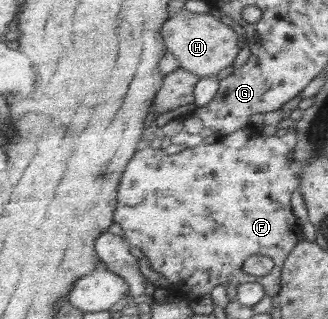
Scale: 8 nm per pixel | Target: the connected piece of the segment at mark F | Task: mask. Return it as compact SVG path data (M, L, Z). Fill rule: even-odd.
M249 126L240 129L239 131L222 135L217 141L212 144L199 144L185 148L177 154L167 155L162 151L162 147L152 149L149 145L140 146L138 152L133 159L128 163L128 168L125 170L124 176L120 181L118 191L118 206L114 213L114 222L119 224L123 233L124 239L137 247L143 252L152 269L163 275L169 282L166 294L173 294L181 299L201 300L205 296L209 296L211 289L221 284L224 287L236 287L236 289L247 282L261 282L266 289L267 296L277 296L282 291L282 269L284 263L288 259L288 255L296 248L296 245L303 240L303 225L304 223L295 217L293 207L291 207L291 195L298 191L301 185L303 175L303 164L293 158L289 159L289 153L296 149L298 137L295 131L288 131L284 136L277 137L275 134L263 135L259 128ZM251 255L266 255L274 260L274 267L268 273L261 277L249 275L243 271L243 263L247 261L247 257Z

